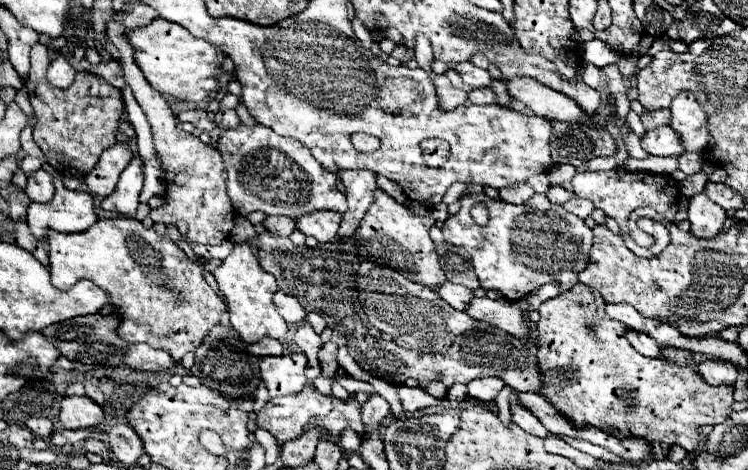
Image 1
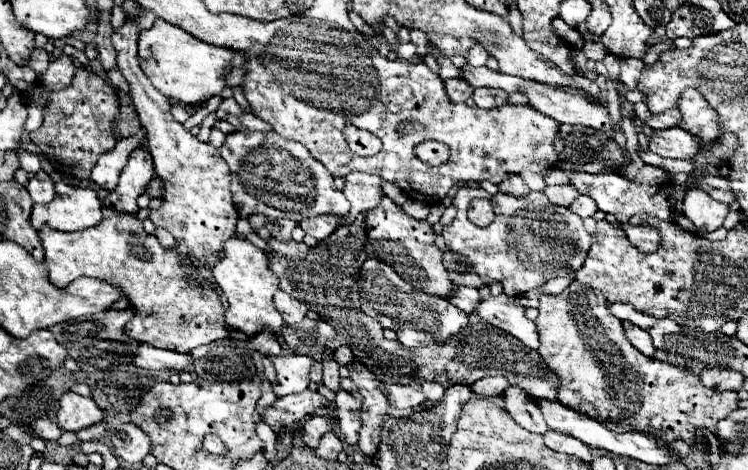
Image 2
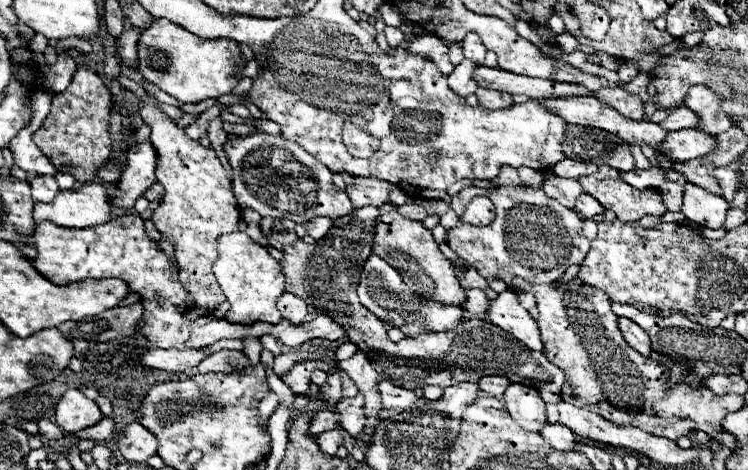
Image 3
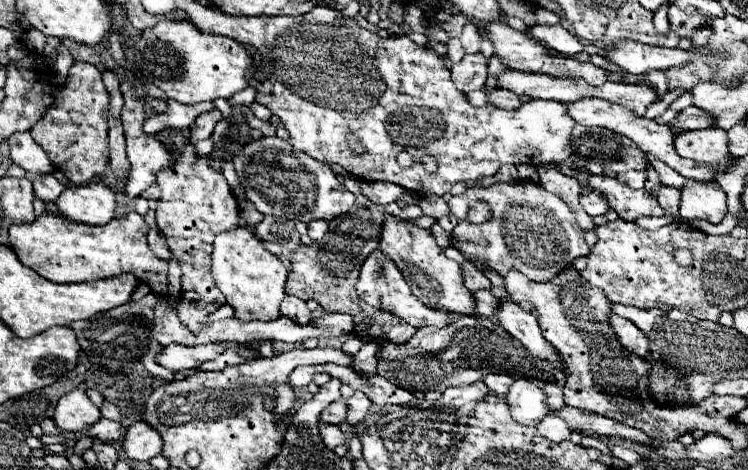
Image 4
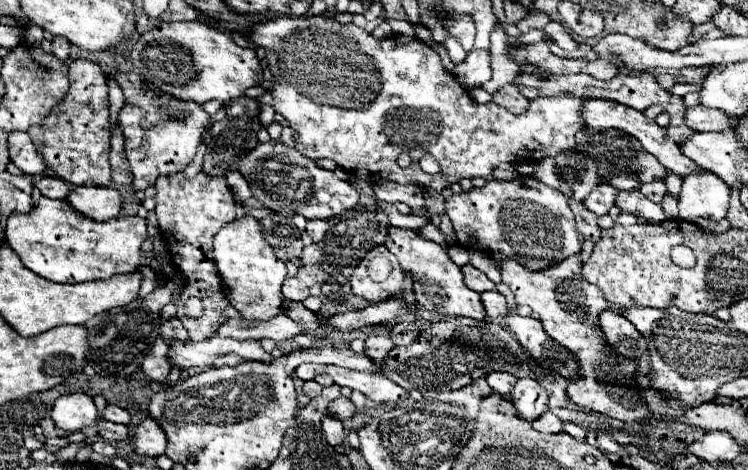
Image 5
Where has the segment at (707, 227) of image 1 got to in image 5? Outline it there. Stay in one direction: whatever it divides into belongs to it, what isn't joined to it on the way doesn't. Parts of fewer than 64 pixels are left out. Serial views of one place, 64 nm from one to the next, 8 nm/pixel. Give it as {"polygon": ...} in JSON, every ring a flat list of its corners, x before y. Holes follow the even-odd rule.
{"polygon":[[704,170,704,174,690,174,684,178,678,200,682,220,694,222,696,218,708,218,718,222,728,212,730,188,724,180]]}

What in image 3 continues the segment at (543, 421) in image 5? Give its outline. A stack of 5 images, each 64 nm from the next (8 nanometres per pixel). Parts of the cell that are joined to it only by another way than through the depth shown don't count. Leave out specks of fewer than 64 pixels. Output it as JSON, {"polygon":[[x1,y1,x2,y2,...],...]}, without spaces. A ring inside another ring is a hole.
{"polygon":[[546,424,540,434,542,434,542,438,544,438,554,450,560,450,560,452,578,450,576,444,578,444,580,440,576,438,576,434,572,434,572,430,564,428,564,426,550,426,550,424]]}

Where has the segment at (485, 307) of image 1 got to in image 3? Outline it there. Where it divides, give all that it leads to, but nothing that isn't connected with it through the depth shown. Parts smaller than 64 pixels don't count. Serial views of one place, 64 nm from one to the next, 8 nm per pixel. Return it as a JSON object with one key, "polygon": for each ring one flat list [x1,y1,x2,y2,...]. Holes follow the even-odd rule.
{"polygon":[[504,290,498,294,496,300,488,304,486,316,492,324,498,328,510,332,514,338,518,338,522,344,526,344,530,350,542,352,542,342,540,342,540,332,536,320,520,306,518,298,514,292]]}

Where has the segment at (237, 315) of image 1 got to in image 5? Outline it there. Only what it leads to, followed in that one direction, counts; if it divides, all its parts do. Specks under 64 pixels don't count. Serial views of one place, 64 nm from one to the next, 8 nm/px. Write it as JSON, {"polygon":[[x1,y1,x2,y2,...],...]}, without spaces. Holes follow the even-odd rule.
{"polygon":[[244,216,230,222,214,236,212,262,222,280,222,288,228,294,230,304,246,320,270,320,282,312,282,282,286,278,286,266,274,256,272,246,262,236,260,220]]}

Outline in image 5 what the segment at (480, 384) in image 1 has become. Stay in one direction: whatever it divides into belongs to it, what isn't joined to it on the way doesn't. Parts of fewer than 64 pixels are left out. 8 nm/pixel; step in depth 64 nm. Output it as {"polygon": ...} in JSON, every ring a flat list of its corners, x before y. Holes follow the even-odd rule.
{"polygon":[[492,372,486,376,486,382,490,384,490,388,502,396,508,396,512,386,516,384,516,378,512,374,504,374,504,372]]}

